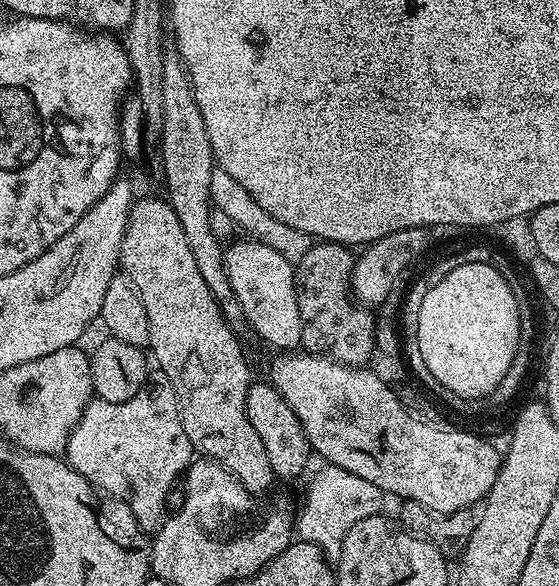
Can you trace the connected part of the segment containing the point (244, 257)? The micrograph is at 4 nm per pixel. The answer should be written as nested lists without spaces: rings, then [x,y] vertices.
[[[240,237],[227,244],[224,268],[230,277],[230,289],[234,289],[238,305],[242,305],[251,334],[276,347],[272,349],[277,352],[295,352],[302,344],[302,317],[298,317],[293,260],[282,257],[282,253],[270,249],[270,245],[262,245],[257,239]]]

